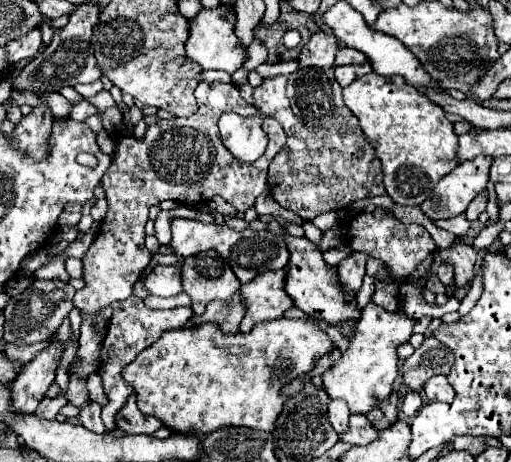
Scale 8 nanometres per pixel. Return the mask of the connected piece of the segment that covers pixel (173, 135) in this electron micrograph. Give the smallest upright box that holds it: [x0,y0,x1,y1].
[67,83,285,407]

